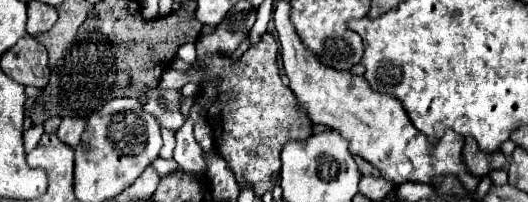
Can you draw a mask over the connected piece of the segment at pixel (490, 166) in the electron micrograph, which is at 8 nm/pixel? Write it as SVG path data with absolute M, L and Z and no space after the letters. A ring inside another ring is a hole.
M470 136L464 142L464 152L462 154L464 154L464 162L466 162L468 170L472 174L476 174L476 176L484 176L484 174L488 174L488 172L492 172L496 168L502 168L504 162L506 162L506 158L504 158L504 154L500 150L492 152L492 154L482 152L478 148L476 140L470 138Z

